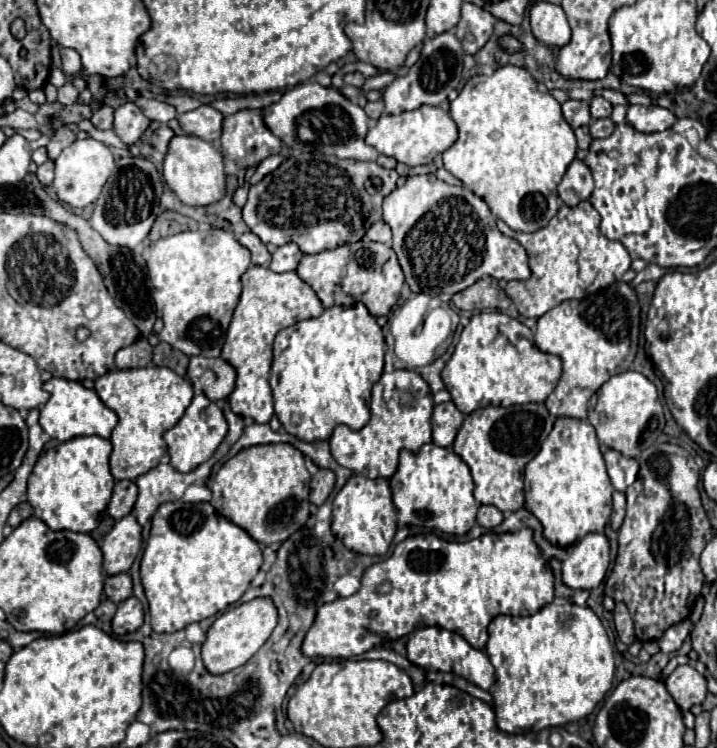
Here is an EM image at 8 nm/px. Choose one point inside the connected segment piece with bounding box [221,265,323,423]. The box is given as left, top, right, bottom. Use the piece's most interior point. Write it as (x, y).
(270, 301)

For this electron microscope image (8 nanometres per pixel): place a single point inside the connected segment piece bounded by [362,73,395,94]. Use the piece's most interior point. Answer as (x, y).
(378, 81)

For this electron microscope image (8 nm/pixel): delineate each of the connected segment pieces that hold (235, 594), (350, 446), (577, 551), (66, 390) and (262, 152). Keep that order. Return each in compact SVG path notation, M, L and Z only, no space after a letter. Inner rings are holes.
M163 503L151 519L151 531L141 559L141 581L149 601L153 631L173 633L185 629L189 623L197 623L219 611L225 611L229 605L241 599L261 563L263 557L259 545L241 527L223 519L211 503Z
M395 369L393 373L383 373L373 385L371 395L371 419L369 423L353 431L347 425L339 425L331 439L331 455L335 461L353 473L365 475L369 479L389 479L397 471L397 459L401 449L419 451L425 443L431 443L431 413L433 395L427 381L409 369ZM405 397L405 401L403 401Z
M591 533L567 549L563 583L571 589L597 589L609 567L609 541L603 533Z
M53 377L51 381L47 381L43 389L51 397L41 407L39 423L51 439L69 441L73 437L81 437L81 435L99 435L105 439L111 437L111 431L117 425L117 415L97 397L95 391L85 389L81 383L71 383L67 379L59 379L59 377Z
M239 111L223 119L223 135L221 135L223 155L237 161L239 167L255 167L265 157L281 151L281 141L265 127L261 119L261 111Z

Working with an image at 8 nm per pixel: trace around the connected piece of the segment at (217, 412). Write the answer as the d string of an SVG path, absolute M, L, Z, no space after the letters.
M197 393L191 401L191 405L187 407L185 415L179 419L179 423L175 427L171 427L163 439L167 443L169 455L171 455L171 465L179 467L179 471L191 471L191 467L197 467L199 463L207 461L215 449L219 447L219 443L223 441L223 437L227 435L227 421L221 413L221 409L209 401L203 393Z

